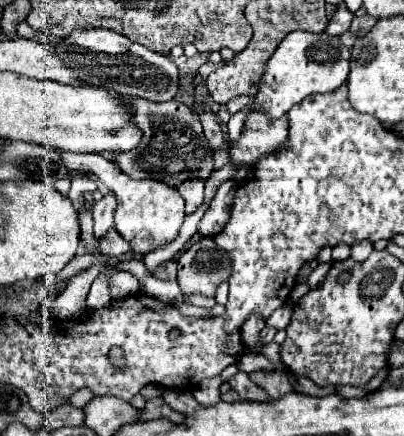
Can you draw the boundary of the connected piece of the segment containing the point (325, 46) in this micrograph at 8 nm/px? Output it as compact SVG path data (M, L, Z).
M293 31L289 33L281 45L277 47L277 51L273 53L273 57L267 63L267 71L265 77L261 81L261 87L257 91L257 99L253 105L253 109L261 109L263 113L271 115L271 117L281 117L285 115L293 105L301 103L307 95L313 93L329 93L333 89L337 89L339 85L343 85L343 81L347 81L349 75L349 49L339 41L339 37L331 37L327 33L309 33L309 31Z

